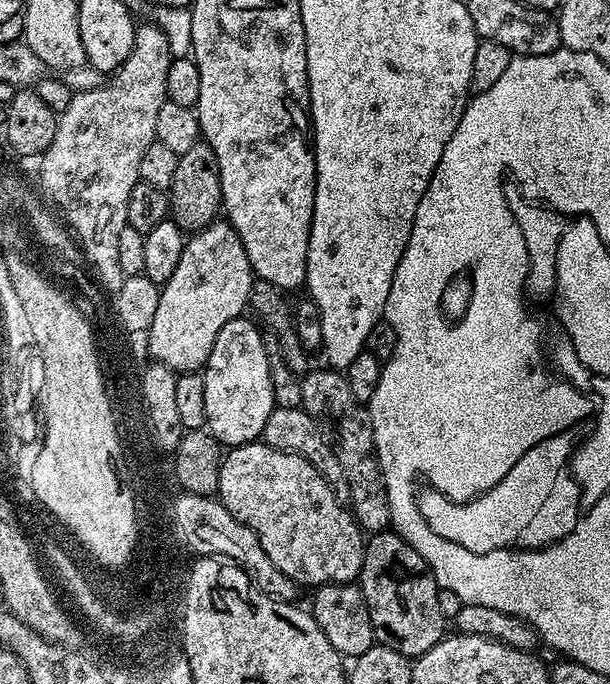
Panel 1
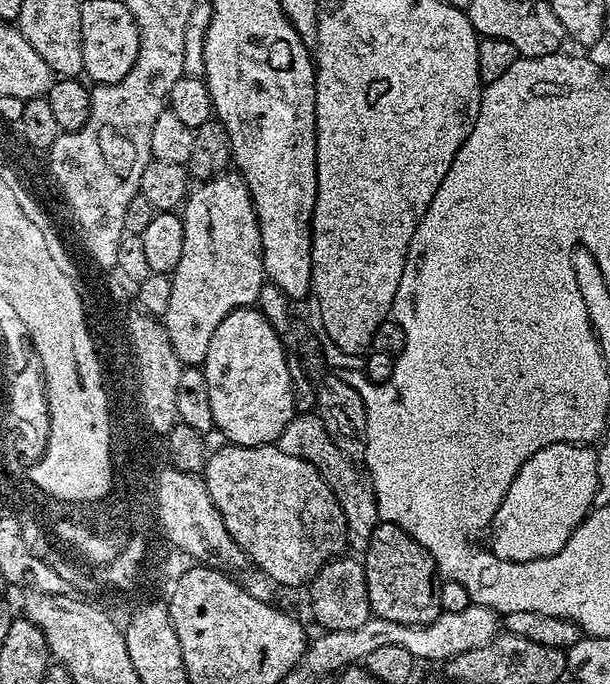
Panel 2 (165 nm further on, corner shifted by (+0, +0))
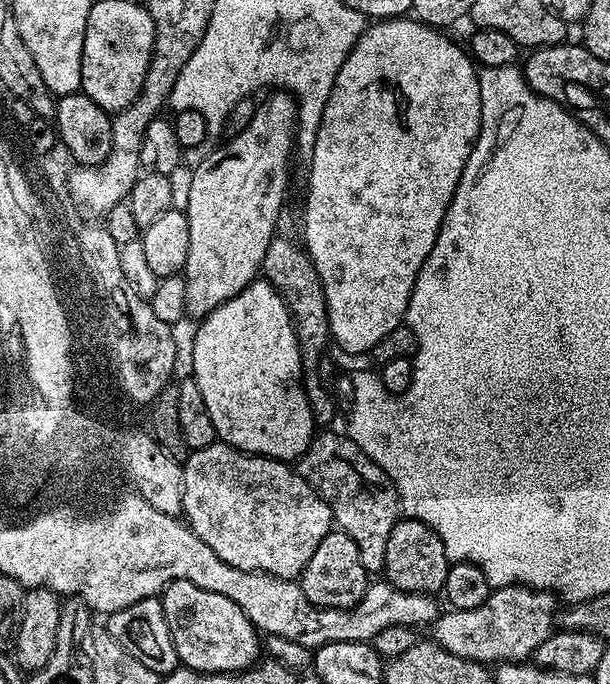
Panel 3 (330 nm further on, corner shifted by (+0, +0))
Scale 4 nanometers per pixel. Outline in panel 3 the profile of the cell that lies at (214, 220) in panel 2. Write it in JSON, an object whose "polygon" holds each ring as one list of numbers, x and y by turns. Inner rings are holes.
{"polygon":[[276,90,273,96,268,96,263,101,257,103,254,118,250,118,250,126,246,126,246,130,235,133,225,142,221,148,216,148,212,153,205,155,203,159,195,165,196,168,192,172,192,176,196,180,192,180,188,184,188,205,186,211,188,221,190,222,190,254,186,258,186,266,182,273,186,282,186,310,188,316,194,318,203,318,210,315,218,306,225,304,230,298,234,298,244,288,248,287,253,280,261,275,264,267,264,259,266,258,266,246,270,246,272,237,277,235,278,228,276,223,280,220,280,207,284,204,284,191,288,188,288,159,294,156,294,133,298,128,298,104,295,99,287,91]]}

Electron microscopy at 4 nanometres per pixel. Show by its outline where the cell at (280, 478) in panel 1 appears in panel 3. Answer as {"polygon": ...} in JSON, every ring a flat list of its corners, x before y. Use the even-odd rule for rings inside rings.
{"polygon":[[217,442,197,448,183,461,184,477,182,478,182,516,189,528,222,562,230,562,230,566,238,566,238,570,250,570,251,572,265,572,271,576,280,576,283,580,296,580,300,573,303,572,306,562,314,558,314,550,318,550,318,545,322,543,322,538,326,538,328,532,333,531,334,521,332,511,327,502,324,501,312,487,301,478,300,473,295,467,289,466,283,460,272,460,268,456,253,456,250,452,241,452,239,448,232,448,229,444]]}

